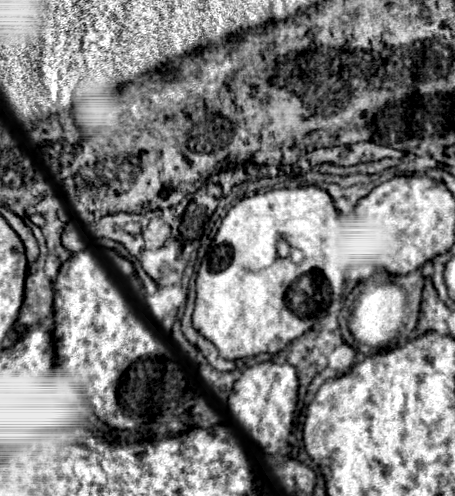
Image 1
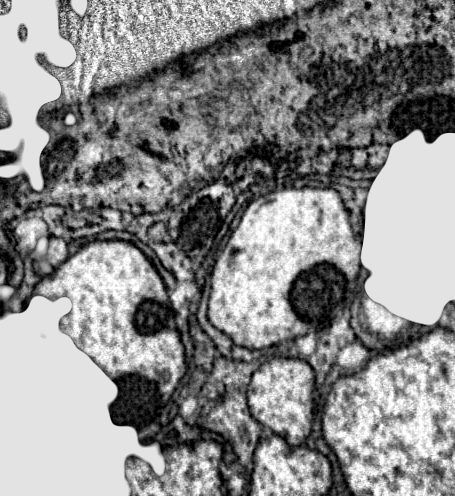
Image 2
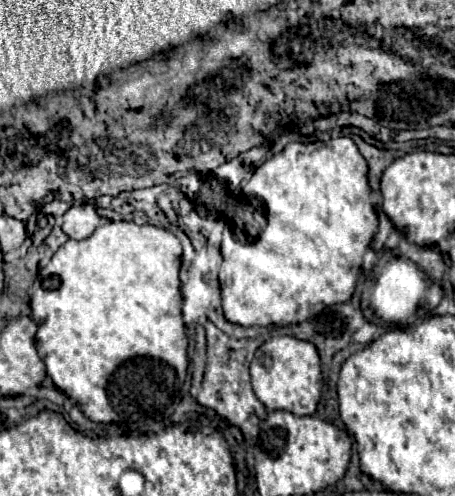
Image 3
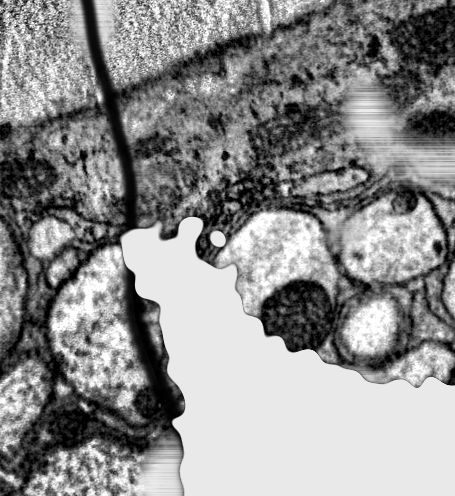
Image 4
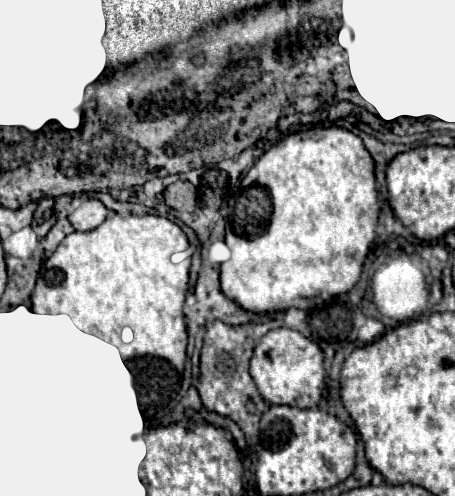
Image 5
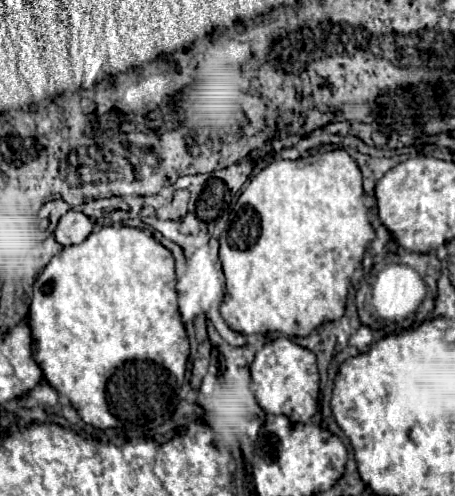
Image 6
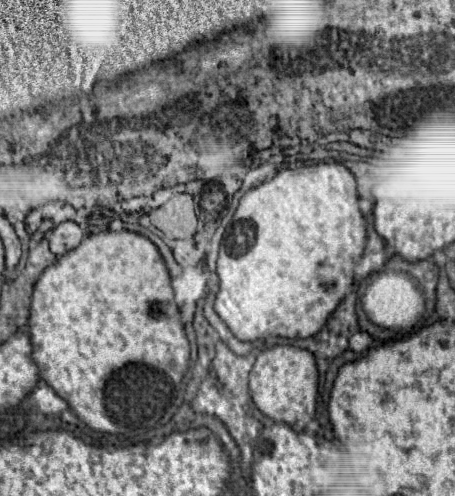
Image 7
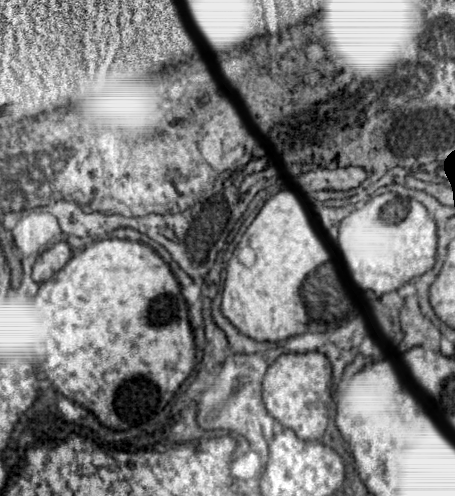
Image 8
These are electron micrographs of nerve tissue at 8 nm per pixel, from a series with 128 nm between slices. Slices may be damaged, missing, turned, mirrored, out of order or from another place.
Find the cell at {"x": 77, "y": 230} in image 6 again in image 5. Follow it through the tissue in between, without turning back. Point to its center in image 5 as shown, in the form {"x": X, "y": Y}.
{"x": 90, "y": 214}

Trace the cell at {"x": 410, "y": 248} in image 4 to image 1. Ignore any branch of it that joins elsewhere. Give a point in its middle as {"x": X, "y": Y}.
{"x": 410, "y": 221}

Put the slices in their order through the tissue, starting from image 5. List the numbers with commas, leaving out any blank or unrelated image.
5, 3, 6, 7, 1, 2, 8, 4

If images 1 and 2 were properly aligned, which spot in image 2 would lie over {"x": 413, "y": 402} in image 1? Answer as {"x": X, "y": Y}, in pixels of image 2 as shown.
{"x": 425, "y": 394}

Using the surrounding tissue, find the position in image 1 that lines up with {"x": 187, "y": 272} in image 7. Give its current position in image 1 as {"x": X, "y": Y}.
{"x": 168, "y": 285}

